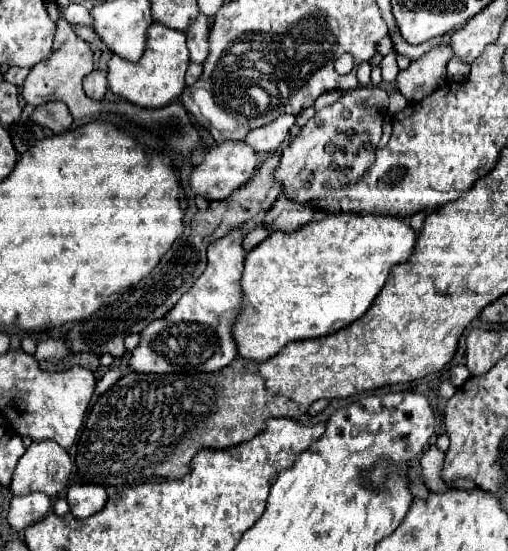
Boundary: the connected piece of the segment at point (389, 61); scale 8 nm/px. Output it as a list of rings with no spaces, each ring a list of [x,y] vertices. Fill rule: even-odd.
[[[391,51],[389,55],[385,55],[383,57],[383,61],[381,61],[381,71],[383,71],[383,81],[387,81],[387,83],[393,83],[395,81],[395,77],[397,77],[397,73],[399,73],[399,67],[397,67],[397,61],[395,61],[395,51]]]

